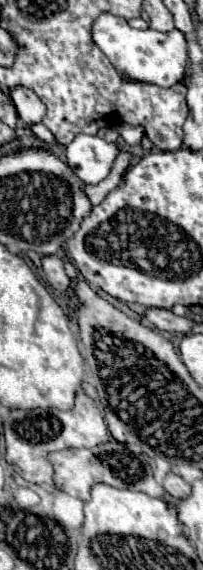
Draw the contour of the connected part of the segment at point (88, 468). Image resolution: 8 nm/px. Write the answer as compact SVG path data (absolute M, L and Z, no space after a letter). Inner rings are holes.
M110 441L106 445L98 445L94 449L66 449L66 451L56 451L50 453L50 463L54 465L54 481L58 485L60 491L78 497L82 501L86 501L86 497L90 497L90 485L96 483L106 483L118 489L130 489L130 491L142 491L150 497L156 499L166 499L166 491L160 483L156 483L154 475L152 475L152 467L142 461L142 457L136 457L134 453L130 453L126 449L126 445L118 443L118 441Z

